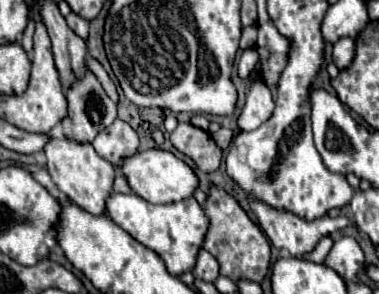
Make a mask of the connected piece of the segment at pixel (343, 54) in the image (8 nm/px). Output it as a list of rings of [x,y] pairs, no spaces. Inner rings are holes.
[[[339,38],[333,46],[333,62],[339,70],[347,68],[355,56],[355,42],[351,38]]]

